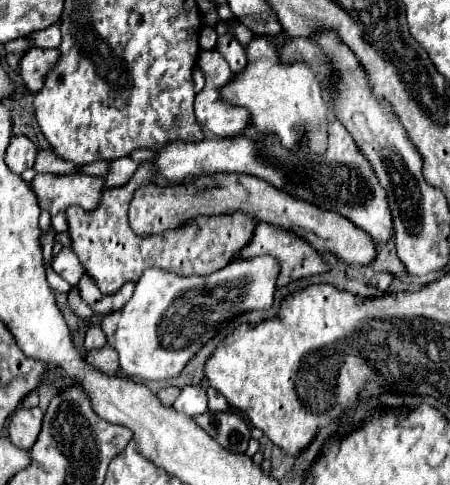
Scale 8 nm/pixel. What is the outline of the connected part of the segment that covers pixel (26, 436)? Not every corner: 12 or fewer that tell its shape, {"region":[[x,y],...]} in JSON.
{"region":[[20,407],[8,425],[12,443],[30,449],[36,443],[42,413]]}

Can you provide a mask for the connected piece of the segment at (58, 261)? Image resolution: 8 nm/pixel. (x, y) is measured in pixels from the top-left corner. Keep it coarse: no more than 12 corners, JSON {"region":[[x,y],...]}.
{"region":[[70,247],[54,259],[54,271],[76,285],[84,275],[82,263]]}

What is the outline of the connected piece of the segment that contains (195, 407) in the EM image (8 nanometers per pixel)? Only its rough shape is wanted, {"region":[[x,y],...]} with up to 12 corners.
{"region":[[186,385],[174,403],[176,411],[196,417],[208,411],[206,389]]}

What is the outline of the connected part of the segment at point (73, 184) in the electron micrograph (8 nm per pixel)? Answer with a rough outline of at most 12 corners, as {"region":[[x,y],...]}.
{"region":[[38,173],[32,189],[52,215],[94,211],[104,179]]}

